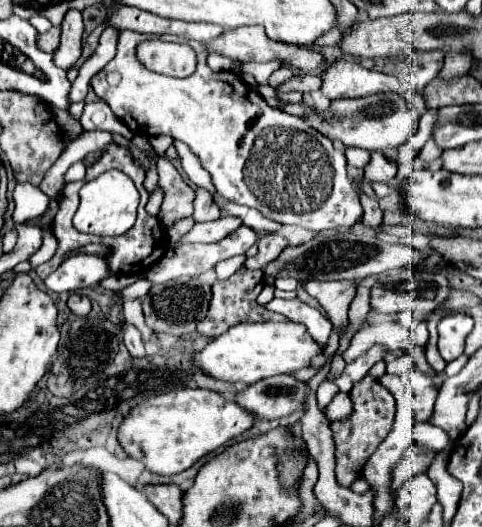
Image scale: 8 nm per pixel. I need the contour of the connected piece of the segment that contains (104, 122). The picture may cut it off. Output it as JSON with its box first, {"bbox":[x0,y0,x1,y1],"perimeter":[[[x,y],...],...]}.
{"bbox":[80,100,132,138],"perimeter":[[[102,100],[84,106],[80,124],[84,130],[108,130],[108,132],[122,134],[124,138],[132,138],[132,132],[114,116],[114,112]]]}

